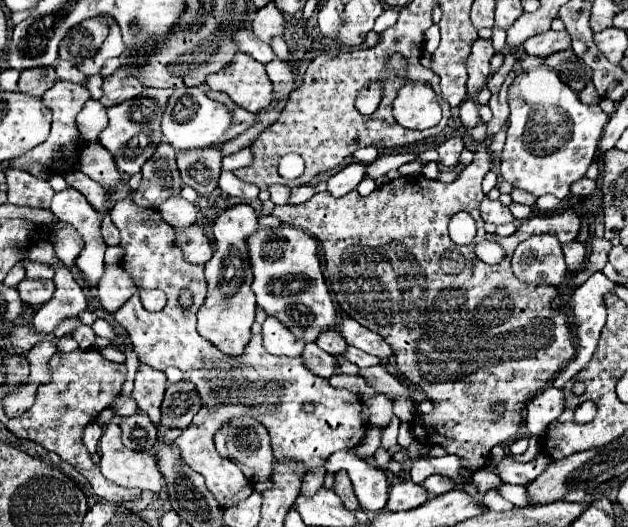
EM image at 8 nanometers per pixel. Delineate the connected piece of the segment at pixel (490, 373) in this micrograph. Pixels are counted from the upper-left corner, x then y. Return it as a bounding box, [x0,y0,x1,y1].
[272,146,580,466]

